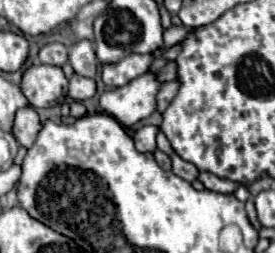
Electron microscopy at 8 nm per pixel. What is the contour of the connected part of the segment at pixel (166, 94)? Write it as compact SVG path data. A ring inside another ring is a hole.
M176 80L162 84L162 88L158 92L158 98L156 98L158 100L158 112L164 112L168 108L168 104L176 96L176 92L178 92L178 82Z

